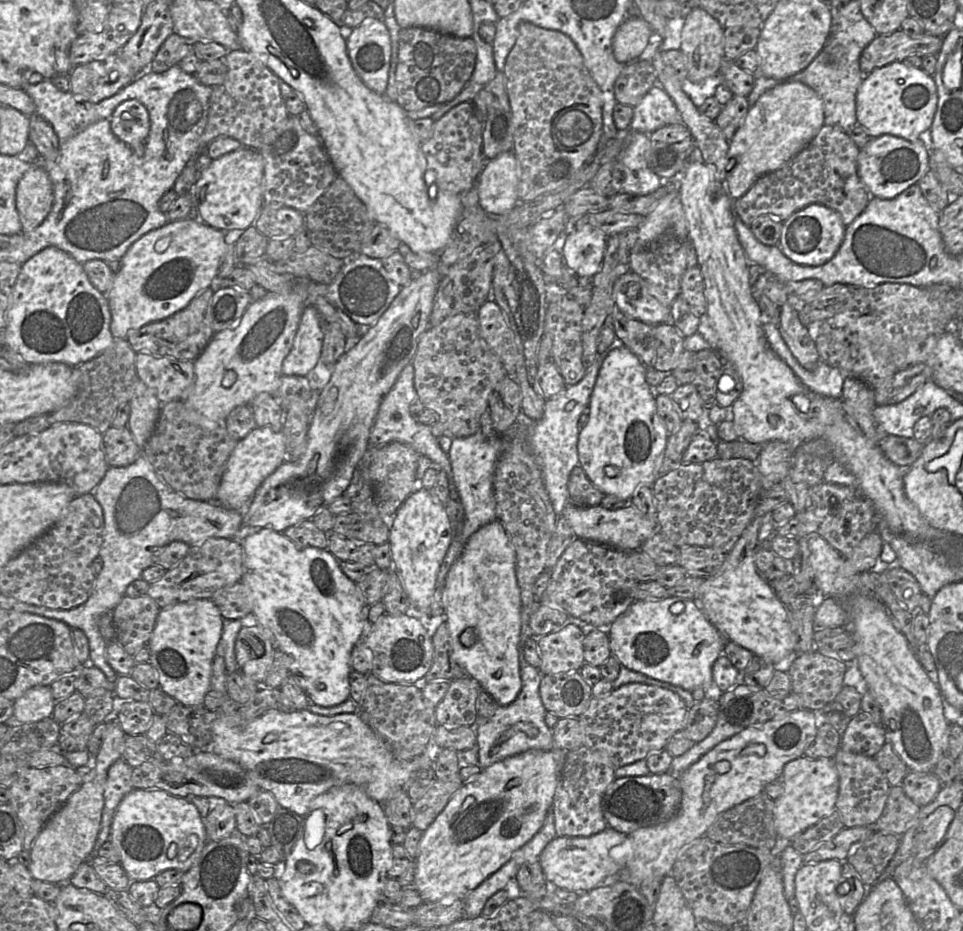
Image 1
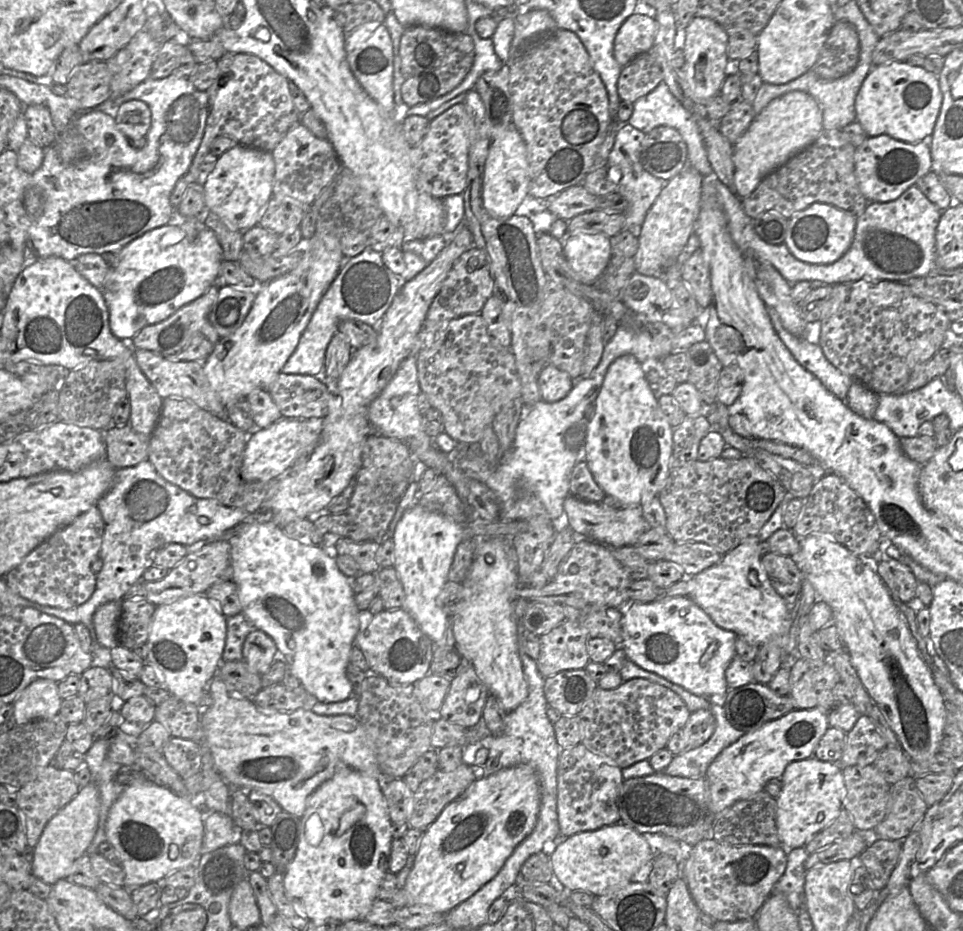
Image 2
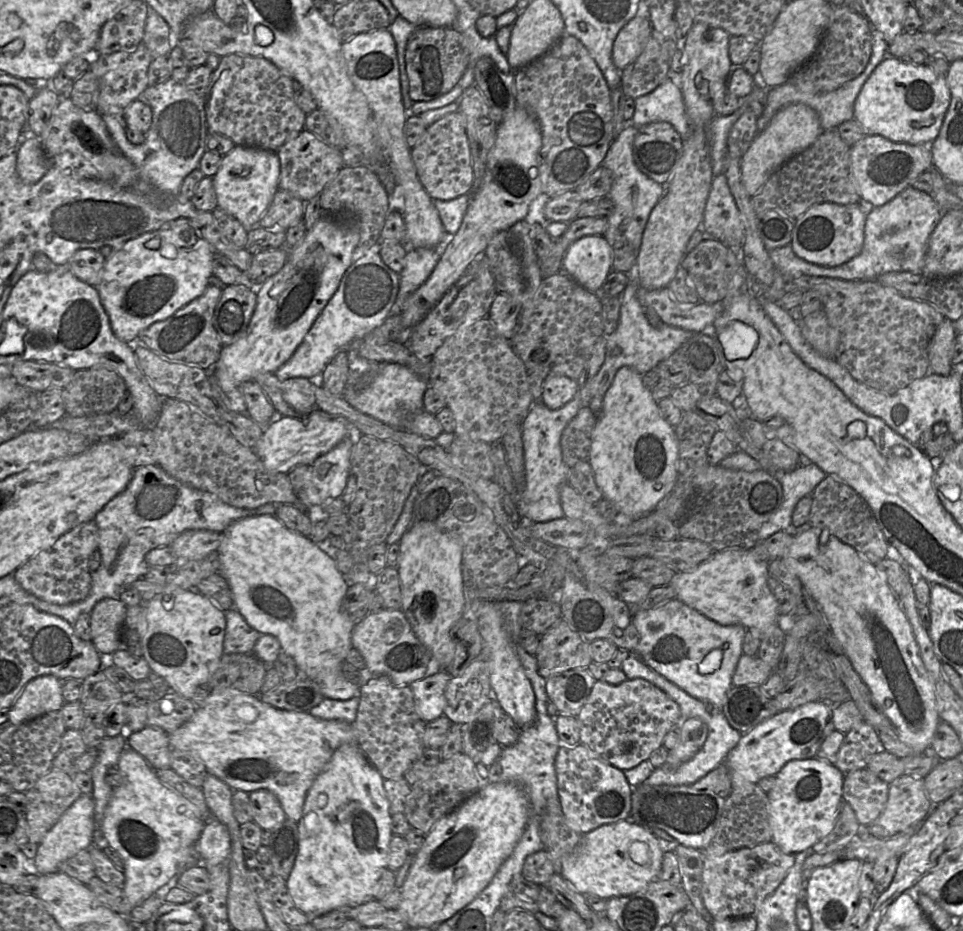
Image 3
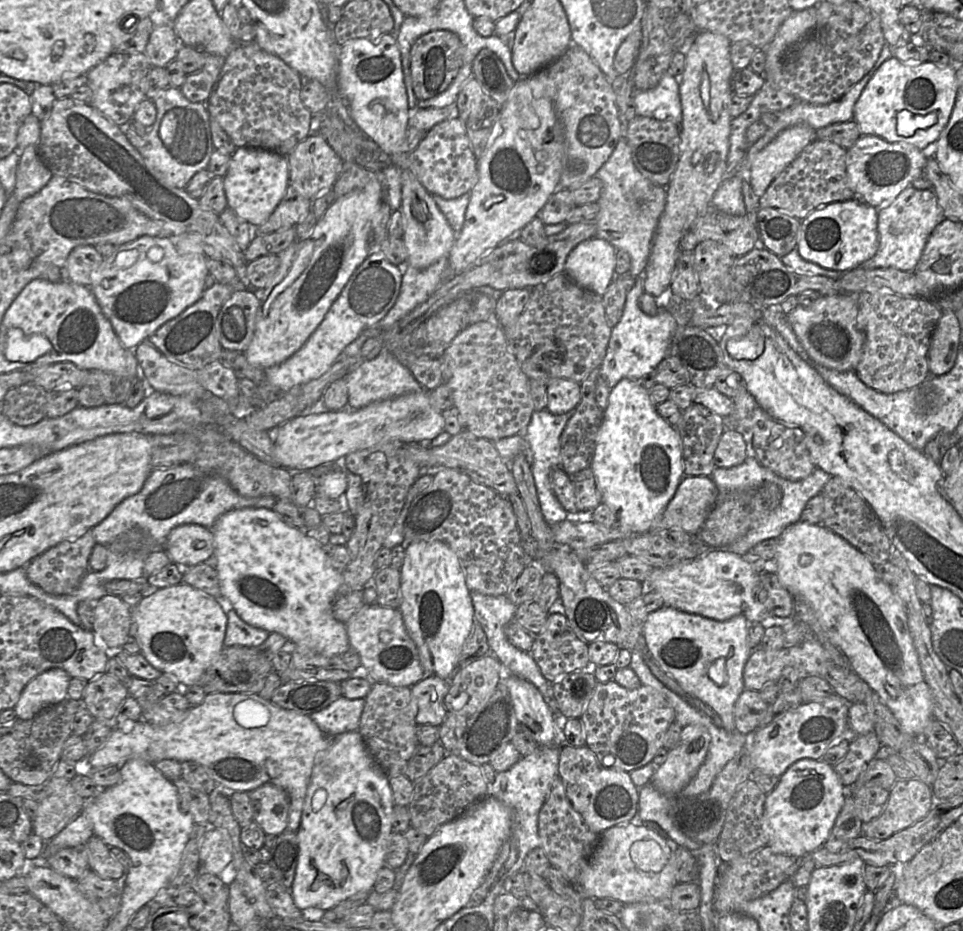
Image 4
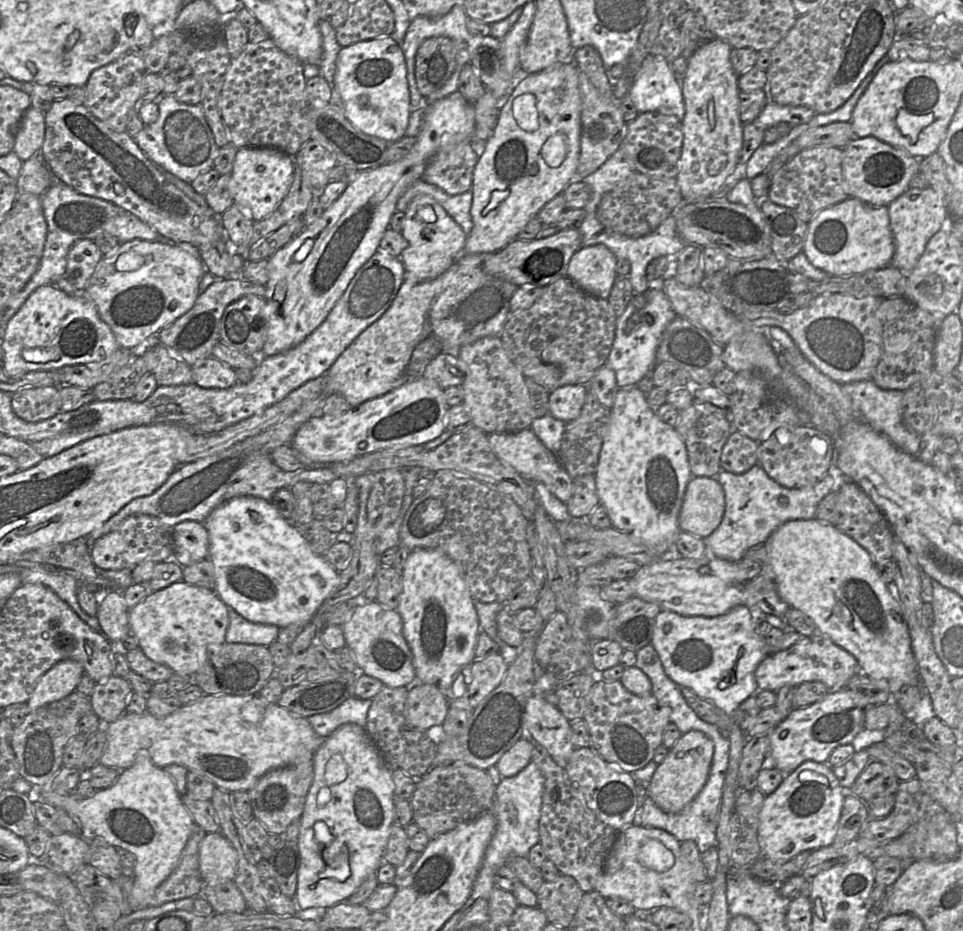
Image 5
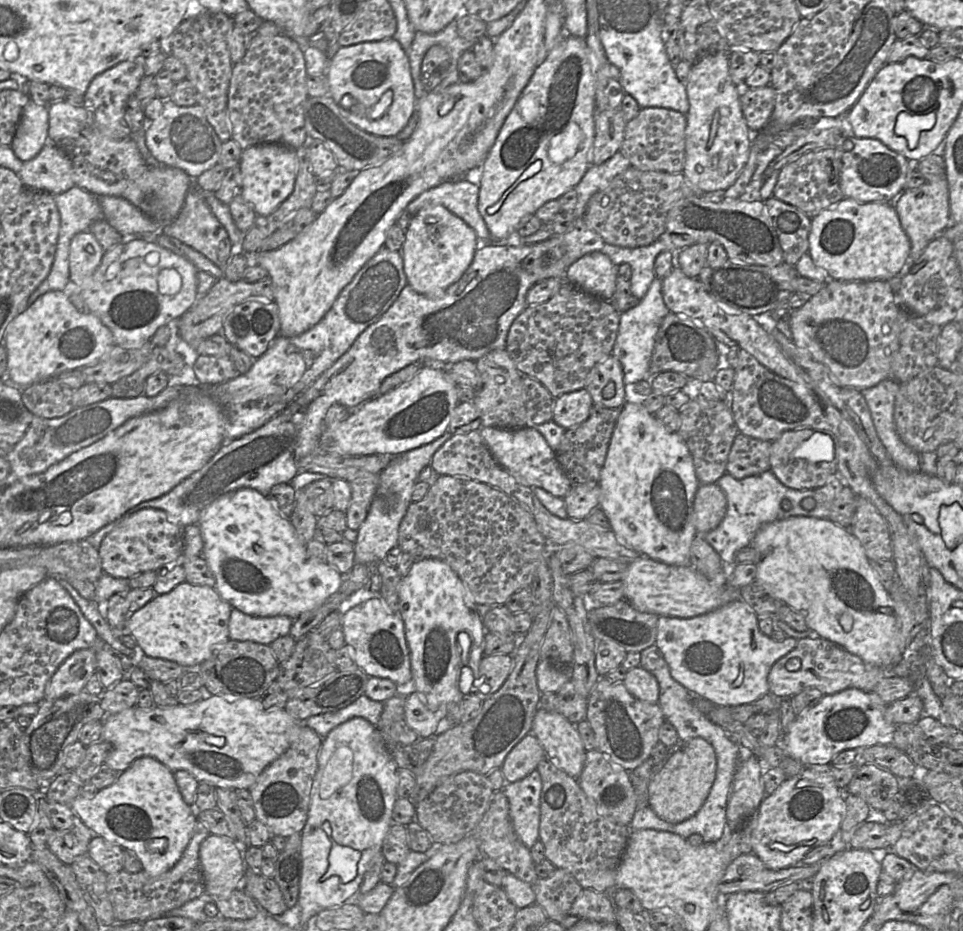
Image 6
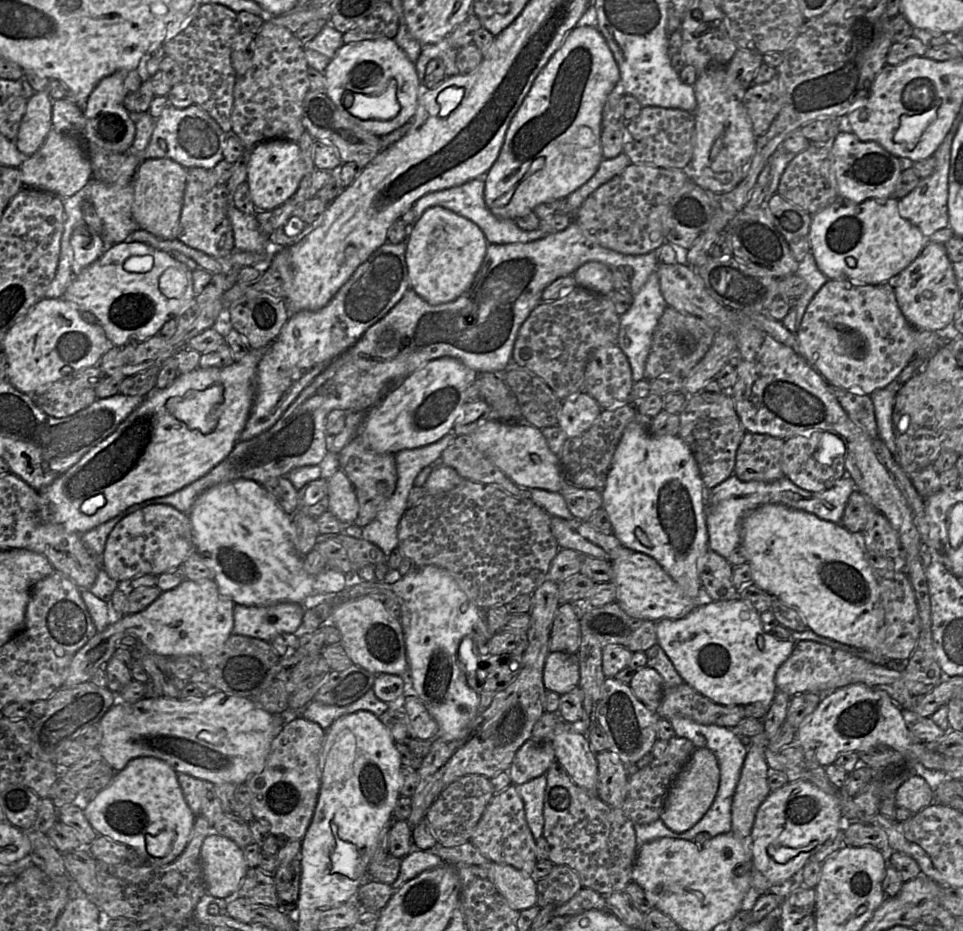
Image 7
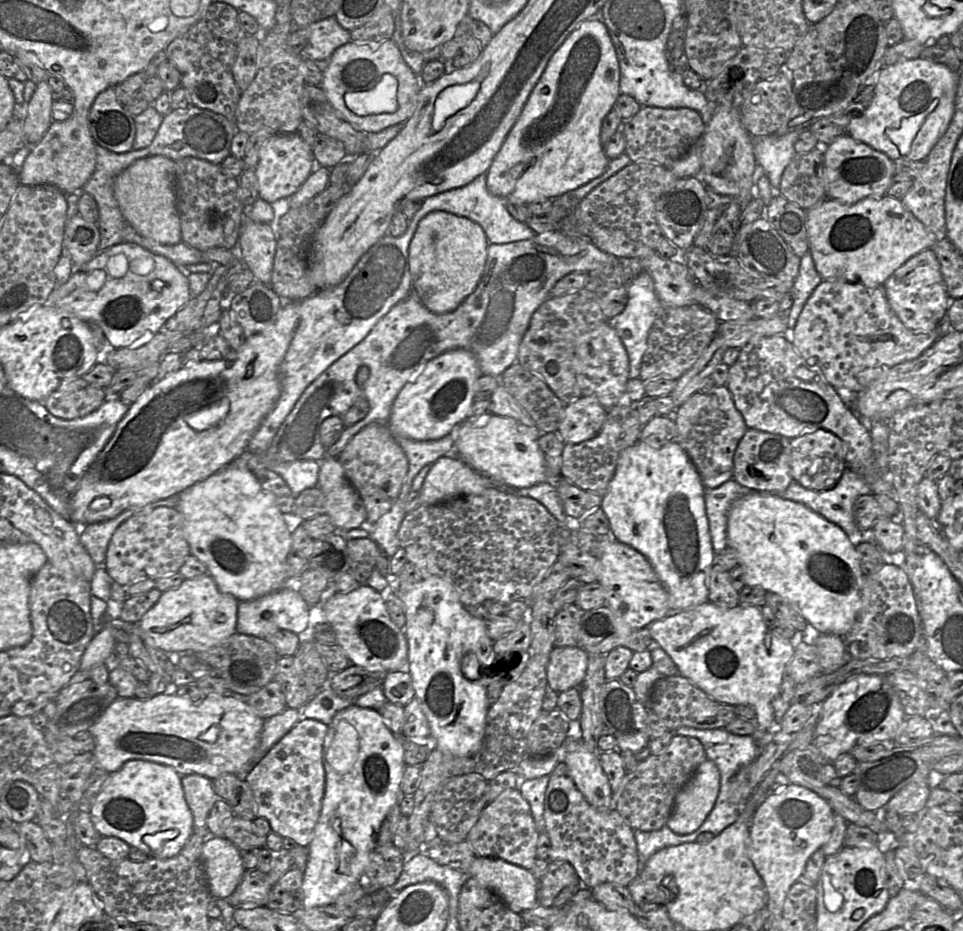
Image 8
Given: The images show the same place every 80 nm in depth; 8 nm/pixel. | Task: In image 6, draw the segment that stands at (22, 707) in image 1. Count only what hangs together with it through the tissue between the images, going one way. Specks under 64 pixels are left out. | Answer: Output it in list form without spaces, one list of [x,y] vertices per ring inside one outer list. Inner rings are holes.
[[[80,649],[69,656],[48,681],[43,700],[55,700],[78,694],[96,672],[97,661],[94,649]]]

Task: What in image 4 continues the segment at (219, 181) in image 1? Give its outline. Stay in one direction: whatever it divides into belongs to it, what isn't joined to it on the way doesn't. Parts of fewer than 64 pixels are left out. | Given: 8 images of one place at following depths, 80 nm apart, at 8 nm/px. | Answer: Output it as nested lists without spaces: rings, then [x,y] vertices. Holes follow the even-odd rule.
[[[237,147],[224,176],[228,207],[251,226],[261,225],[283,198],[289,185],[289,165],[286,155],[278,152]]]

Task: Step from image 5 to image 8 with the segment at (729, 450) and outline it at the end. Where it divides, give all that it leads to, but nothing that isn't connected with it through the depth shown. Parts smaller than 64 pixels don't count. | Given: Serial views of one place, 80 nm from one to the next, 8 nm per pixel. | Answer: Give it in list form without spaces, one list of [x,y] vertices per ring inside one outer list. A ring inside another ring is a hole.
[[[748,428],[734,454],[733,479],[757,492],[782,492],[794,482],[790,471],[791,439]]]

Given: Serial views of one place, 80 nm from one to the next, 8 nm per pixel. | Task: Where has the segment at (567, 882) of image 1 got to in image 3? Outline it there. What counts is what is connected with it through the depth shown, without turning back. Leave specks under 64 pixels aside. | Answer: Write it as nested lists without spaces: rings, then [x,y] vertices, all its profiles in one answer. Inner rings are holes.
[[[626,819],[604,824],[581,835],[574,850],[562,859],[560,874],[582,894],[594,894],[603,899],[627,896],[644,889],[650,882],[659,880],[663,855],[657,837],[649,829]]]

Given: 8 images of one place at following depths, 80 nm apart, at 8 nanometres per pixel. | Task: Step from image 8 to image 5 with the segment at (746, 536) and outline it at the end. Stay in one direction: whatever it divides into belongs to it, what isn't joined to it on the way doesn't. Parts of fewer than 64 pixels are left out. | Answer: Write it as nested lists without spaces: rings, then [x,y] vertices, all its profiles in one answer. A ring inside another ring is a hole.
[[[816,518],[790,520],[779,526],[764,542],[767,550],[766,562],[763,562],[763,572],[771,574],[775,580],[780,597],[792,608],[802,611],[809,616],[819,634],[828,637],[837,646],[849,652],[857,661],[860,671],[866,676],[876,680],[886,680],[889,685],[893,702],[900,708],[903,714],[913,710],[922,699],[922,686],[918,675],[915,657],[910,646],[910,637],[907,626],[903,620],[898,602],[891,595],[888,586],[876,572],[873,561],[867,551],[848,535],[836,528],[835,525],[823,522]]]

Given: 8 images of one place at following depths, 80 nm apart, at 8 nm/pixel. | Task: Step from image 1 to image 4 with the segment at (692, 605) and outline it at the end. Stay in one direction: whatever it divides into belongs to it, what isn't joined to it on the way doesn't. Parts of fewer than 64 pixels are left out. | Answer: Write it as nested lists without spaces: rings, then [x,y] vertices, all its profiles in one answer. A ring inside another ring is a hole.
[[[663,606],[648,615],[642,632],[647,647],[660,668],[675,679],[685,691],[709,705],[719,715],[723,728],[728,732],[736,731],[734,704],[745,689],[744,666],[753,651],[747,641],[748,623],[749,621],[743,615],[719,621]]]

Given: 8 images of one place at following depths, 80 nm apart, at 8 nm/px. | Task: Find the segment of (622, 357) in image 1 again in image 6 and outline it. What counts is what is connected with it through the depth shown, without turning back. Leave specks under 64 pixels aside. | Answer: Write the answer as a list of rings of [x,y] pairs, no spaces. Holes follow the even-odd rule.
[[[626,402],[621,407],[621,413],[611,436],[606,459],[598,480],[598,485],[600,487],[599,507],[607,516],[610,522],[610,528],[613,530],[622,544],[637,551],[641,555],[664,562],[666,564],[676,566],[690,565],[690,547],[693,539],[698,535],[693,519],[693,500],[700,485],[695,473],[693,458],[682,437],[677,432],[669,431],[666,426],[655,417],[655,415],[650,414],[646,410],[644,404]]]

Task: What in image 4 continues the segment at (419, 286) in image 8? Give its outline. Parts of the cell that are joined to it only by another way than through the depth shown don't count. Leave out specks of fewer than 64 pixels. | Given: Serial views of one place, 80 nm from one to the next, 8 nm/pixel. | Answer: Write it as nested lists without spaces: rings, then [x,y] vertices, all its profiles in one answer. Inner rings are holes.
[[[401,169],[403,236],[407,251],[406,263],[417,269],[425,269],[441,258],[447,258],[457,234],[444,214],[433,201],[432,195],[425,189],[409,169]]]

